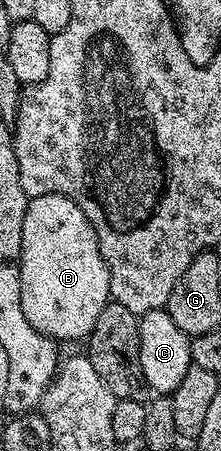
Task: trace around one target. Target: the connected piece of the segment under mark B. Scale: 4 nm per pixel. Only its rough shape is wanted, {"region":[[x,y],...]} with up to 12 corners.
{"region":[[26,205],[20,306],[59,342],[89,337],[110,271],[84,210]]}

